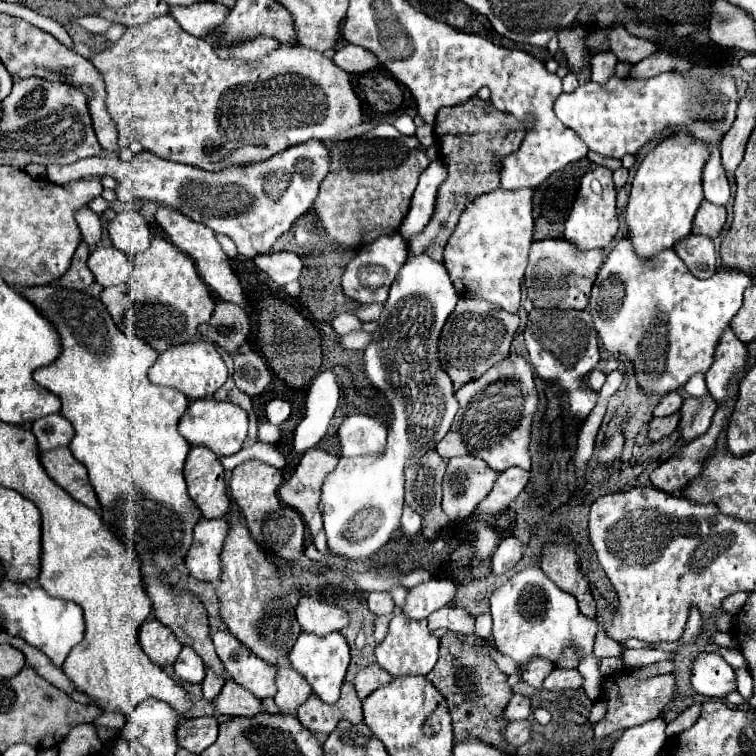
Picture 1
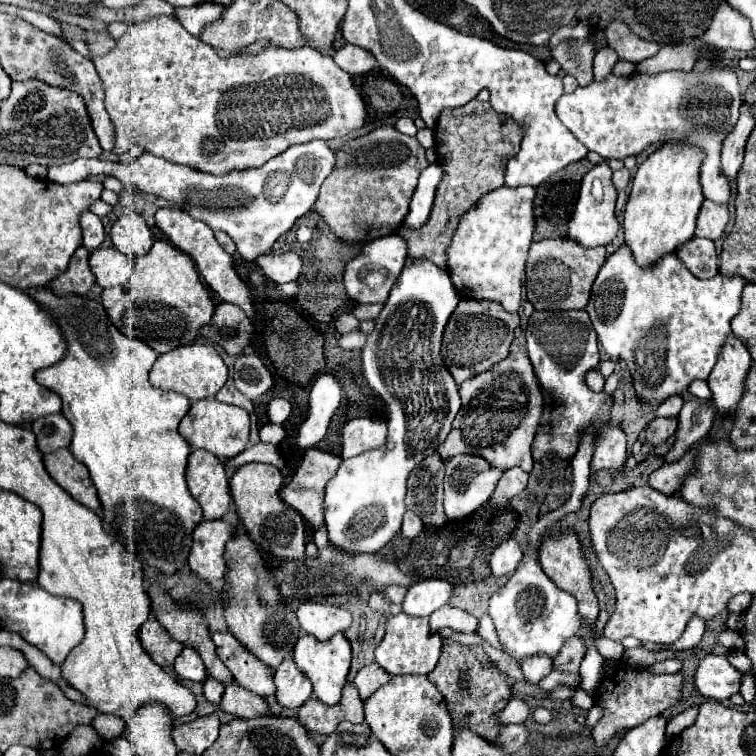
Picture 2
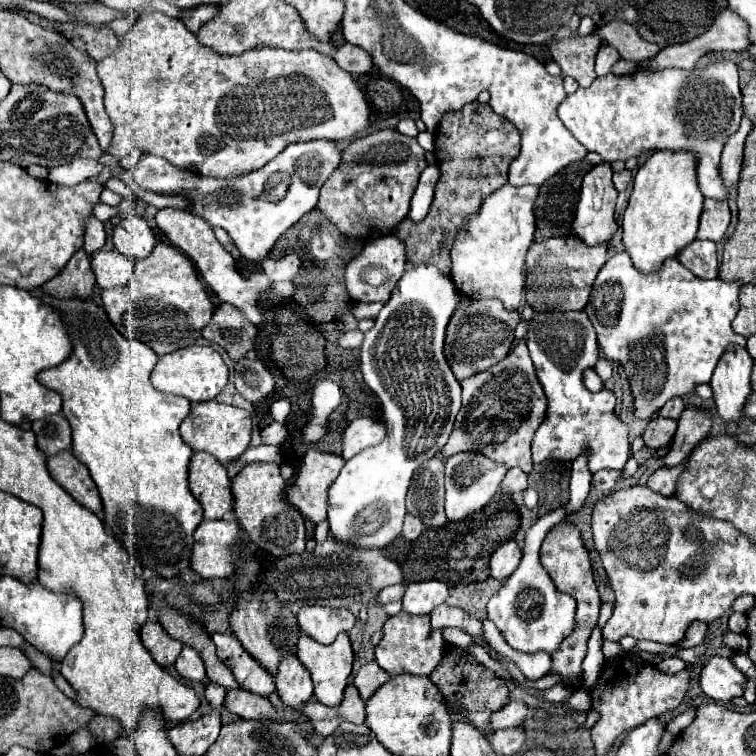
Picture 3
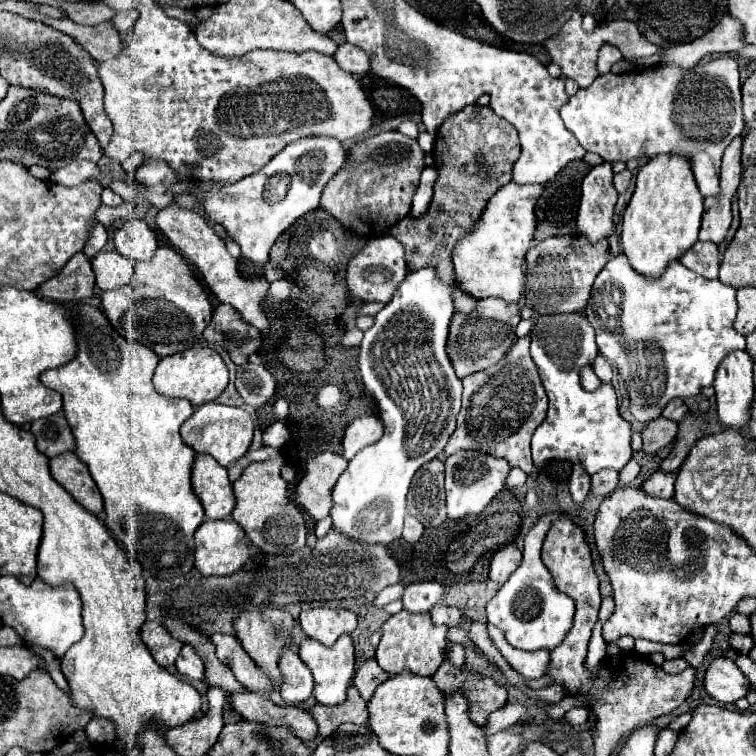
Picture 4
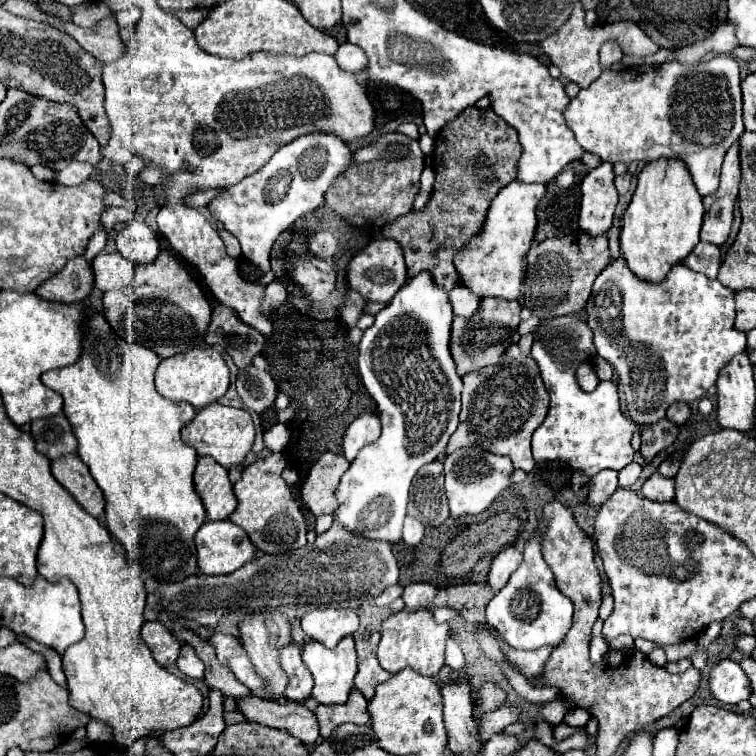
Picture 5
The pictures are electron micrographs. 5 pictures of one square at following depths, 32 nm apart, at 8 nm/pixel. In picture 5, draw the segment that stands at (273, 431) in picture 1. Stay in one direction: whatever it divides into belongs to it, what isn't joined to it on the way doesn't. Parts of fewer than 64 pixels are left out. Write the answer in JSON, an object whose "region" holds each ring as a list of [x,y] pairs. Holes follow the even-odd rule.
{"region":[[[274,424],[270,430],[266,430],[264,432],[264,446],[268,448],[268,450],[272,450],[272,452],[282,452],[284,450],[284,446],[288,444],[288,440],[290,440],[290,432],[288,432],[288,428],[284,426],[284,424]]]}

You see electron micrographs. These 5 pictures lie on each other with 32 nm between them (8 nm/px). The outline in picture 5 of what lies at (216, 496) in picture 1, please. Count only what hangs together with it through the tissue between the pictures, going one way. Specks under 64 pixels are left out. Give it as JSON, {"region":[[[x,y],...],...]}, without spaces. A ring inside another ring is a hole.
{"region":[[[198,456],[194,486],[210,520],[224,520],[234,512],[238,502],[232,492],[232,482],[228,480],[228,470],[216,464],[210,456]]]}

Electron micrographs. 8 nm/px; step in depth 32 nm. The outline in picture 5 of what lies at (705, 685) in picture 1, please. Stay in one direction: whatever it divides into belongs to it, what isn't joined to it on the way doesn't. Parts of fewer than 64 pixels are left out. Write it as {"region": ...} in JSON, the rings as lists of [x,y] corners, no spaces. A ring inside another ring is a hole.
{"region":[[[720,660],[712,666],[708,688],[716,700],[732,706],[746,700],[752,692],[748,676],[734,660]]]}

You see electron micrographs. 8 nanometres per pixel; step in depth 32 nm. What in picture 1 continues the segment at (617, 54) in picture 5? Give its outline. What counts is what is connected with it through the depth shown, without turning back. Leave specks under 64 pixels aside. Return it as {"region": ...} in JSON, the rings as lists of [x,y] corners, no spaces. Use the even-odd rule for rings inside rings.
{"region":[[[600,52],[590,60],[590,80],[596,84],[606,84],[614,76],[618,60],[612,52]]]}

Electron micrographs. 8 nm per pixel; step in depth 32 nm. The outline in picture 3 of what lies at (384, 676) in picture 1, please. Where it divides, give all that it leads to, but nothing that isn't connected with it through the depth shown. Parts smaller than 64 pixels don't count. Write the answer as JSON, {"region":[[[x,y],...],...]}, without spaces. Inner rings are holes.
{"region":[[[372,660],[372,662],[368,662],[368,664],[364,664],[364,666],[360,668],[360,672],[358,672],[356,678],[354,678],[354,686],[358,688],[360,698],[362,698],[362,700],[368,700],[382,684],[388,682],[388,678],[390,678],[390,674],[384,672],[384,670]]]}

